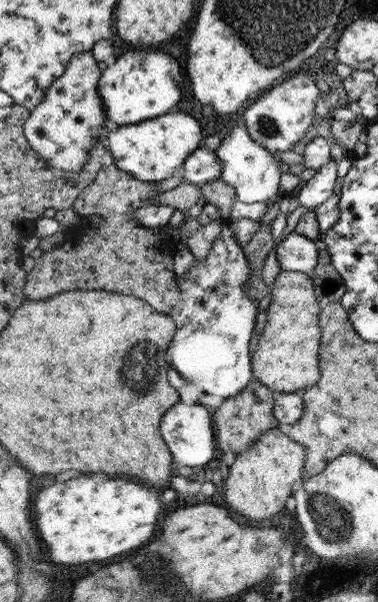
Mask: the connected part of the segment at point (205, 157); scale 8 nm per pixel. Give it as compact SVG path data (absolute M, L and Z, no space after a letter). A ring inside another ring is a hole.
M204 146L192 152L192 155L182 165L184 182L191 184L204 184L216 181L221 177L221 159L215 151Z

